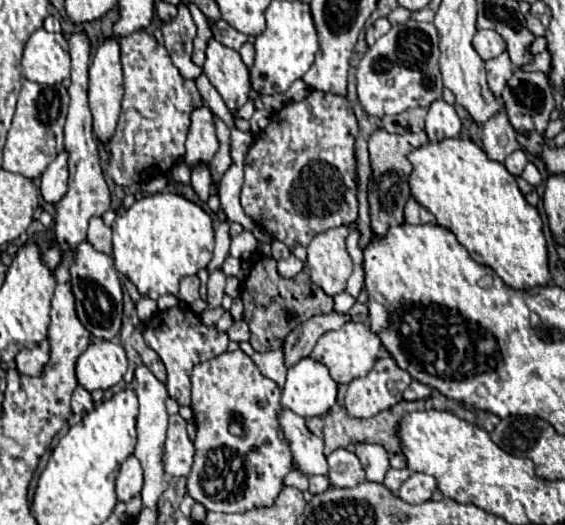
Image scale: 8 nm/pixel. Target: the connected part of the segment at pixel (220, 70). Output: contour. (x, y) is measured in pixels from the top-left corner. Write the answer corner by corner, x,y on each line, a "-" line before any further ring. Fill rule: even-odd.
209,38
205,50
203,72
209,82
223,96
229,110
239,110
249,100
249,70
243,64
239,52
223,46
215,38

